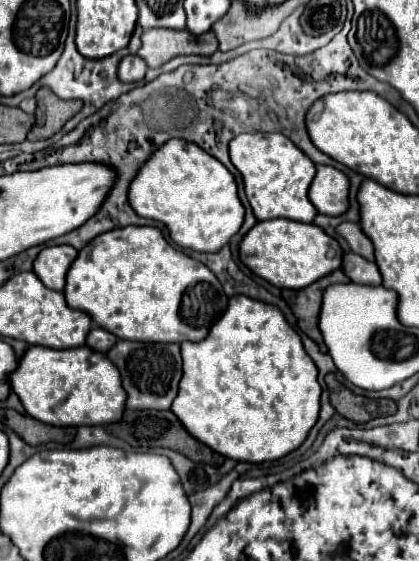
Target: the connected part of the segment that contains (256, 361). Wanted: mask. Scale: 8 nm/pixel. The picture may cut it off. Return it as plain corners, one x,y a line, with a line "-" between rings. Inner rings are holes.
231,296
225,316
213,324
213,332
209,332
205,340
181,344
181,358
183,378
171,412
175,412
193,438
227,458
253,464
283,458
305,442
309,430
317,422
321,396
317,368
305,354
299,334
273,304
249,296

